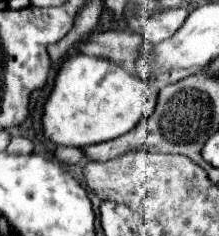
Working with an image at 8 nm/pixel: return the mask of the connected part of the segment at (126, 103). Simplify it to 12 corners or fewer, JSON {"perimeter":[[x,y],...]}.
{"perimeter":[[89,55],[65,59],[43,105],[63,147],[121,137],[157,91]]}

